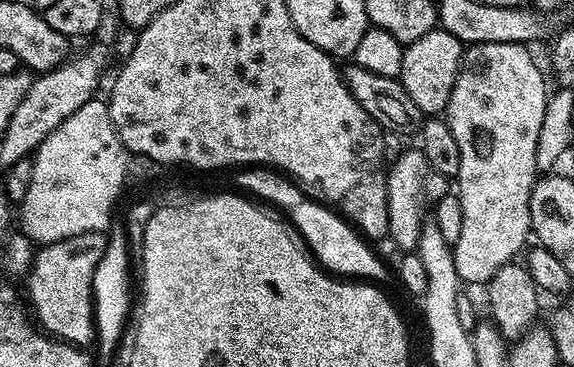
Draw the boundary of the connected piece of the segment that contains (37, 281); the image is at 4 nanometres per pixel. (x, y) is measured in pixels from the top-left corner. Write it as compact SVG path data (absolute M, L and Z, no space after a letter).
M92 231L79 233L58 243L44 244L34 254L33 266L27 276L27 303L31 308L32 318L45 334L55 339L63 339L82 349L88 348L89 342L94 342L97 329L93 314L92 279L108 243L106 232Z

